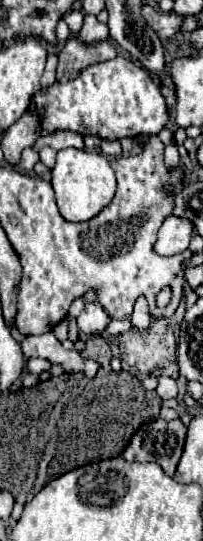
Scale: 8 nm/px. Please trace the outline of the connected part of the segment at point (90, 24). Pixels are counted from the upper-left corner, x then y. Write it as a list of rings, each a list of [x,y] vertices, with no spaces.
[[[85,16],[85,24],[81,28],[81,32],[77,34],[77,38],[85,44],[95,44],[95,42],[101,42],[101,40],[107,40],[109,38],[109,30],[107,30],[107,24],[101,24],[95,16]]]

